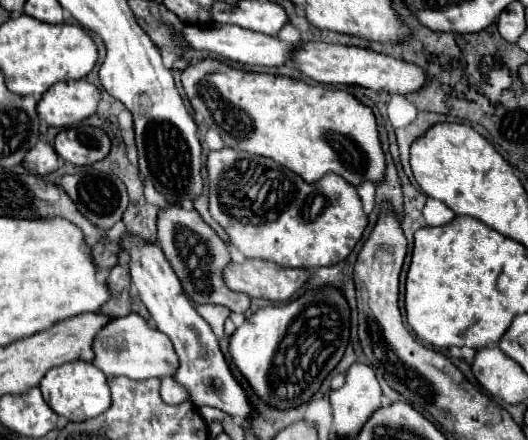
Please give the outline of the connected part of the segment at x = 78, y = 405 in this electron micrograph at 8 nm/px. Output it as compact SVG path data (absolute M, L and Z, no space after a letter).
M72 361L72 363L64 363L60 367L50 369L46 377L42 377L40 389L42 389L44 401L68 421L86 421L86 419L98 417L110 407L110 401L112 401L108 379L100 373L98 367L86 361Z

